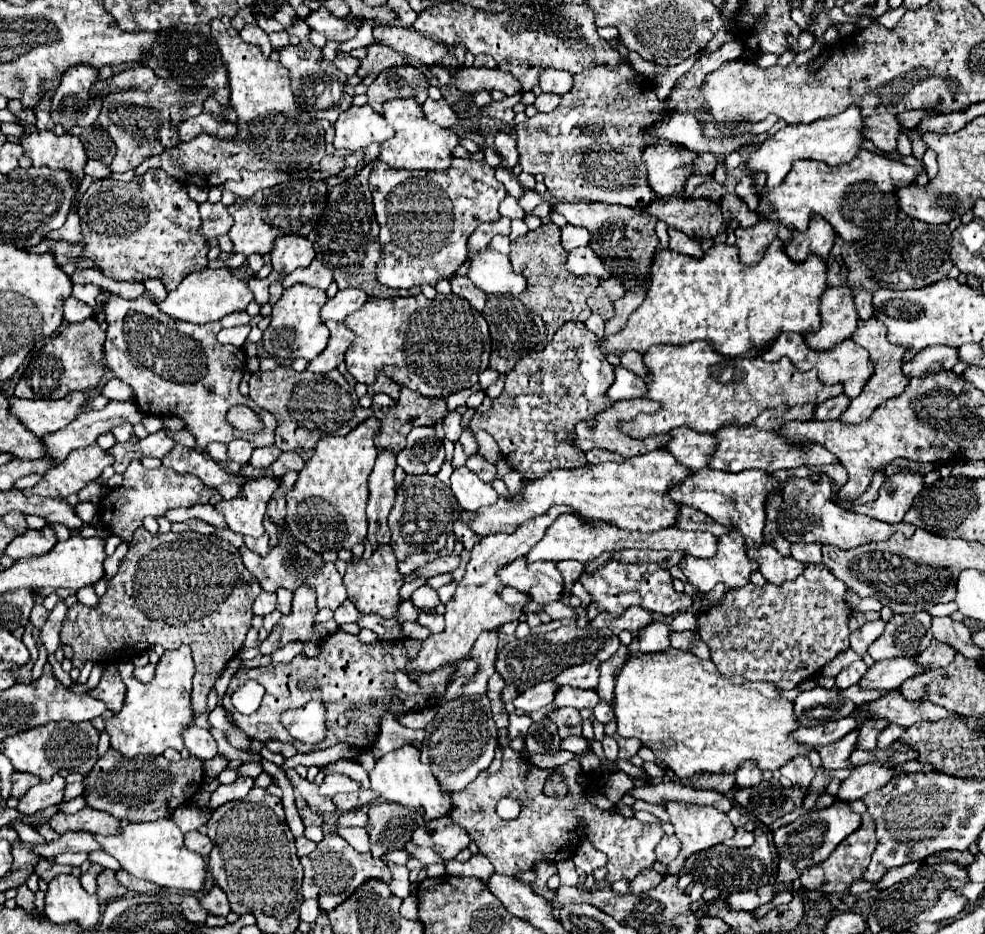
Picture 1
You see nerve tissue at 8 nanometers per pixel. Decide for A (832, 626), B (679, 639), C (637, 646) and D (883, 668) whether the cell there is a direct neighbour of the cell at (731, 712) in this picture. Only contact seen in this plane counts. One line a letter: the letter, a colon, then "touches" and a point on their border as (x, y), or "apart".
A: touches (741, 675)
B: touches (679, 647)
C: touches (648, 653)
D: apart

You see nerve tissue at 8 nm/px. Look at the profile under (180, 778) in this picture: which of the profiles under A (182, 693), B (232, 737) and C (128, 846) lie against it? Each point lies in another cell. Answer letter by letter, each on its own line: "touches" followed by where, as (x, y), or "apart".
A: touches (142, 754)
B: apart
C: touches (148, 821)

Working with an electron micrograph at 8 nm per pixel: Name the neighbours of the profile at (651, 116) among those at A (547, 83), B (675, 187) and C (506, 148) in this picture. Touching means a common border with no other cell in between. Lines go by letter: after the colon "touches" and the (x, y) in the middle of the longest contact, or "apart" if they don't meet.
A: touches (570, 88)
B: touches (647, 171)
C: touches (517, 149)

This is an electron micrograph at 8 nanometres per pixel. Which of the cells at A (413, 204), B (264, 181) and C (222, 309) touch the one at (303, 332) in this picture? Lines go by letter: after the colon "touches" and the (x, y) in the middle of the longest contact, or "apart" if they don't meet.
A: apart
B: apart
C: apart

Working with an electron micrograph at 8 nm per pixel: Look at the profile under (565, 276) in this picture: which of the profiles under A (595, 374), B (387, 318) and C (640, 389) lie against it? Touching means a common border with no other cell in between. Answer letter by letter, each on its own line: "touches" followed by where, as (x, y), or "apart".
A: touches (547, 345)
B: touches (489, 336)
C: apart

